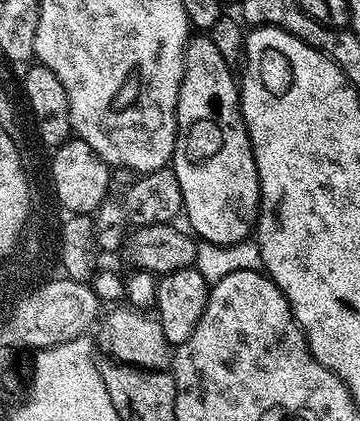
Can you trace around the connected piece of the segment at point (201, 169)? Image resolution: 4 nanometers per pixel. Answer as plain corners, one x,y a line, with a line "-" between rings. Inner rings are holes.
194,34
185,44
185,68
177,98
177,140
171,160
183,193
183,215
189,218
192,234
221,247
250,238
261,205
261,178
241,115
239,83
229,71
231,64
223,61
223,53
215,49
208,34

